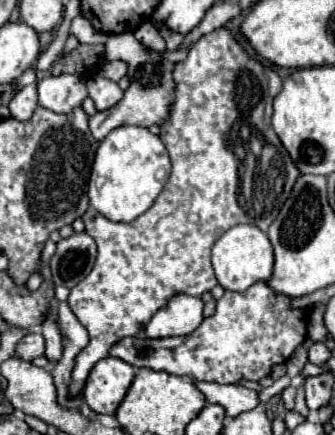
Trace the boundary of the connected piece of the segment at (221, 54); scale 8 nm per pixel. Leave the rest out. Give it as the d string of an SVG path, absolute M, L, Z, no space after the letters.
M228 27L216 29L196 41L190 47L188 57L174 65L172 77L174 101L168 109L166 121L160 125L160 141L170 153L172 173L162 193L154 205L132 223L114 223L96 213L92 207L82 215L86 233L94 237L98 245L98 259L90 275L68 295L70 309L90 333L90 345L76 357L70 385L72 395L78 395L88 373L100 359L108 357L110 347L122 337L136 335L174 293L200 297L202 293L212 291L218 285L210 263L210 251L216 239L238 223L268 229L268 223L276 219L282 203L288 199L292 185L300 175L290 155L282 151L280 139L272 133L272 145L266 141L266 133L272 127L272 101L282 87L282 79L272 67L254 61L230 35Z

